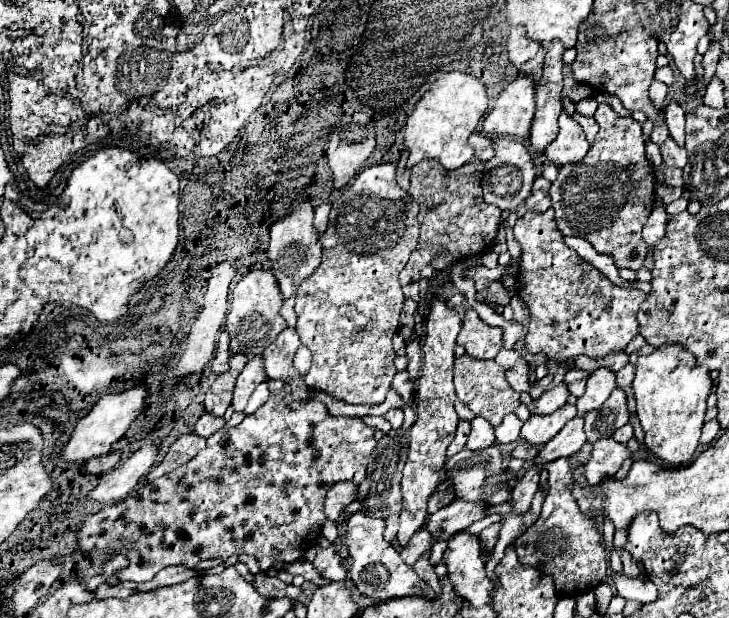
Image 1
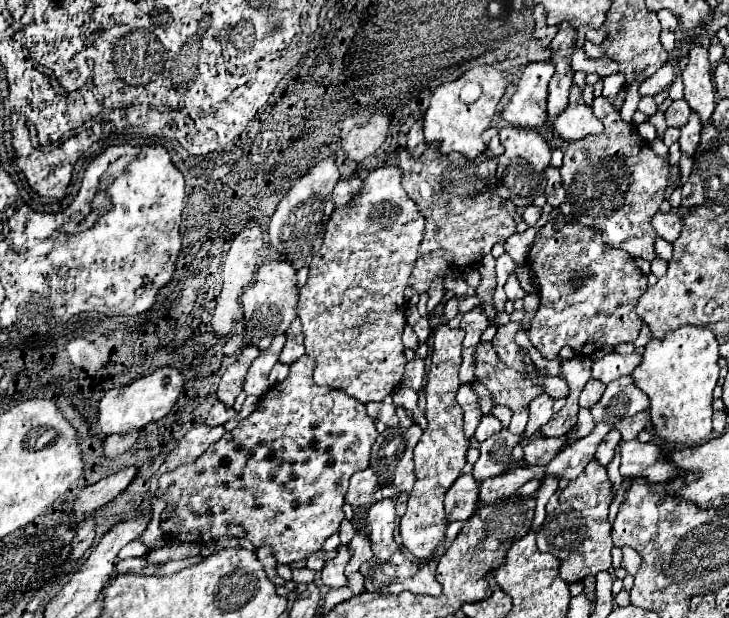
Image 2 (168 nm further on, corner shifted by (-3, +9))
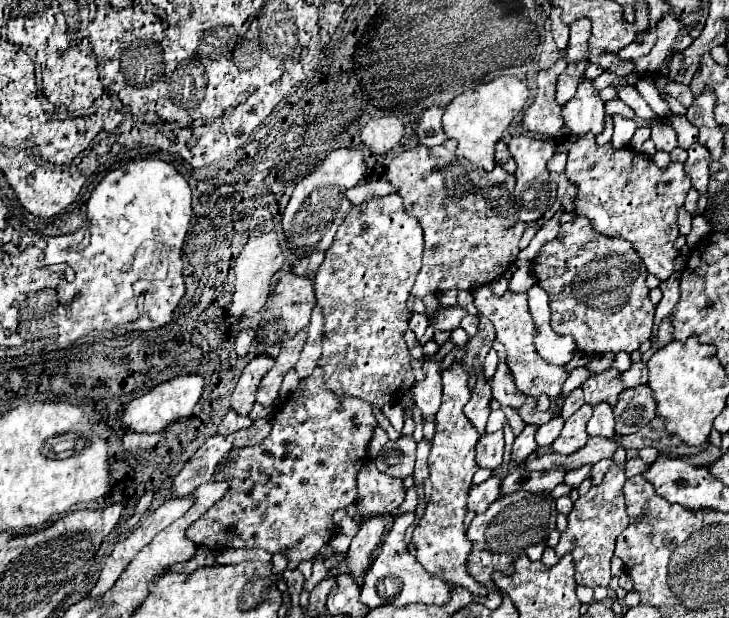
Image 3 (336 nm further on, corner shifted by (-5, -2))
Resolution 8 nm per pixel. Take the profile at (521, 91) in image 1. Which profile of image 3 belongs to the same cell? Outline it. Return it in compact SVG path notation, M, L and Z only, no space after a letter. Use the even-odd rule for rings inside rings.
M560 56L550 68L538 72L538 96L524 114L524 128L536 134L556 134L564 126L562 106L556 102L556 82L566 68L566 58Z

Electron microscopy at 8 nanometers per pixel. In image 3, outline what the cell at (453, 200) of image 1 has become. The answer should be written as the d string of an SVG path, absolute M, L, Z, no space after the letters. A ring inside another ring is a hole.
M446 140L436 148L416 146L412 150L400 152L388 164L386 178L398 188L406 212L414 216L424 230L424 264L412 288L414 296L424 298L426 294L440 294L450 288L474 290L478 286L490 284L496 276L502 276L516 260L520 252L518 242L526 230L526 224L518 218L518 208L512 198L516 178L508 174L502 166L496 166L492 172L486 172L480 166L458 158L454 154L454 142Z

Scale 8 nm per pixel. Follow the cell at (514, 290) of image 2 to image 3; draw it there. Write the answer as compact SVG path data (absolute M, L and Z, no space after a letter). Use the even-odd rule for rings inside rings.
M480 286L476 288L474 292L474 306L478 310L480 316L488 318L494 328L496 328L496 338L506 346L506 364L514 376L514 382L516 382L516 388L526 394L526 396L540 396L540 394L546 394L552 404L550 404L550 412L558 412L558 398L562 394L562 384L566 382L566 368L564 366L554 366L554 364L548 364L546 360L540 358L540 354L536 352L534 348L534 336L536 336L536 324L528 312L528 296L522 292L522 294L516 294L516 292L506 292L504 296L496 296L492 292L490 286Z

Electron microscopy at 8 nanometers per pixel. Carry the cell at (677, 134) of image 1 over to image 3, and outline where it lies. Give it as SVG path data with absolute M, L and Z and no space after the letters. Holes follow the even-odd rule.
M692 144L688 148L688 160L684 164L692 178L692 186L700 192L706 194L708 190L708 180L710 180L710 152L702 144Z

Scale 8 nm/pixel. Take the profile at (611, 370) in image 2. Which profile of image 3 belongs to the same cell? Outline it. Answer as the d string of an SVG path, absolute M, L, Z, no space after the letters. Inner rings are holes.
M636 362L636 364L632 364L632 368L630 368L628 372L622 374L622 382L624 382L626 386L630 386L630 388L632 388L632 386L640 386L640 384L644 384L646 378L648 378L648 368L646 368L644 362Z

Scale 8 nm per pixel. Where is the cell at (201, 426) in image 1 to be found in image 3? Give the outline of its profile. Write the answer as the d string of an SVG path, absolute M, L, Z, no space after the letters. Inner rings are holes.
M230 410L230 412L224 416L222 424L218 426L218 434L228 436L228 434L234 434L234 432L238 432L238 430L242 430L242 428L248 428L250 424L252 424L252 420L250 420L248 416L240 416L240 414L236 414L234 410Z

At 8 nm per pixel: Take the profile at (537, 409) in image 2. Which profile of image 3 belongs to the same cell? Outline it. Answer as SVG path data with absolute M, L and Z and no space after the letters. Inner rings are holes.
M526 426L524 432L514 440L514 446L512 446L512 462L514 464L524 464L524 460L538 448L536 440L534 440L534 434L536 434L538 426Z

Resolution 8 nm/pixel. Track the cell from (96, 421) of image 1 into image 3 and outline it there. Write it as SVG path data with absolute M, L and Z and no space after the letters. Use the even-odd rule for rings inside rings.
M186 374L186 376L178 376L170 382L164 382L160 386L156 386L154 390L150 390L148 394L144 394L142 398L136 398L134 402L130 402L124 410L122 422L126 424L126 428L130 430L138 430L138 432L160 432L164 430L168 424L176 422L182 416L190 416L196 402L200 400L204 392L204 378L200 374Z

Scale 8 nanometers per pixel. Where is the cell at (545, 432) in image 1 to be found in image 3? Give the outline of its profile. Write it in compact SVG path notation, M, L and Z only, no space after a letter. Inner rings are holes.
M582 406L578 412L574 412L566 420L562 434L554 440L552 450L562 454L562 456L570 456L570 454L578 452L580 448L584 448L586 440L588 440L586 422L590 420L590 416L592 416L592 406Z

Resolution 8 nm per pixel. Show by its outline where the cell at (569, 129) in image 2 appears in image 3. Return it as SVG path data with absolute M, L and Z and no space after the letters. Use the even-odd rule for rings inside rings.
M584 80L578 86L576 96L564 104L562 114L566 128L578 138L588 132L600 134L604 130L604 100L592 86L592 80Z

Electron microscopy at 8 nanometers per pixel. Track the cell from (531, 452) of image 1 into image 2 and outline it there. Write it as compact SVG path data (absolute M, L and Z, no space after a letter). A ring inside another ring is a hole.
M534 437L524 445L524 459L532 465L548 465L558 451L562 451L566 445L566 437Z

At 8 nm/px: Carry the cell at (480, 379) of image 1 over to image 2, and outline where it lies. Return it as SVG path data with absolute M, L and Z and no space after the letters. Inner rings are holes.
M478 343L476 345L476 353L474 353L474 375L478 379L478 383L482 383L488 391L490 391L490 399L494 401L494 405L504 405L504 407L510 407L512 409L512 419L508 430L513 434L522 434L522 431L526 429L526 423L528 423L528 403L538 395L538 393L544 393L542 387L534 385L532 381L528 381L522 373L506 367L498 353L494 351L492 343Z

